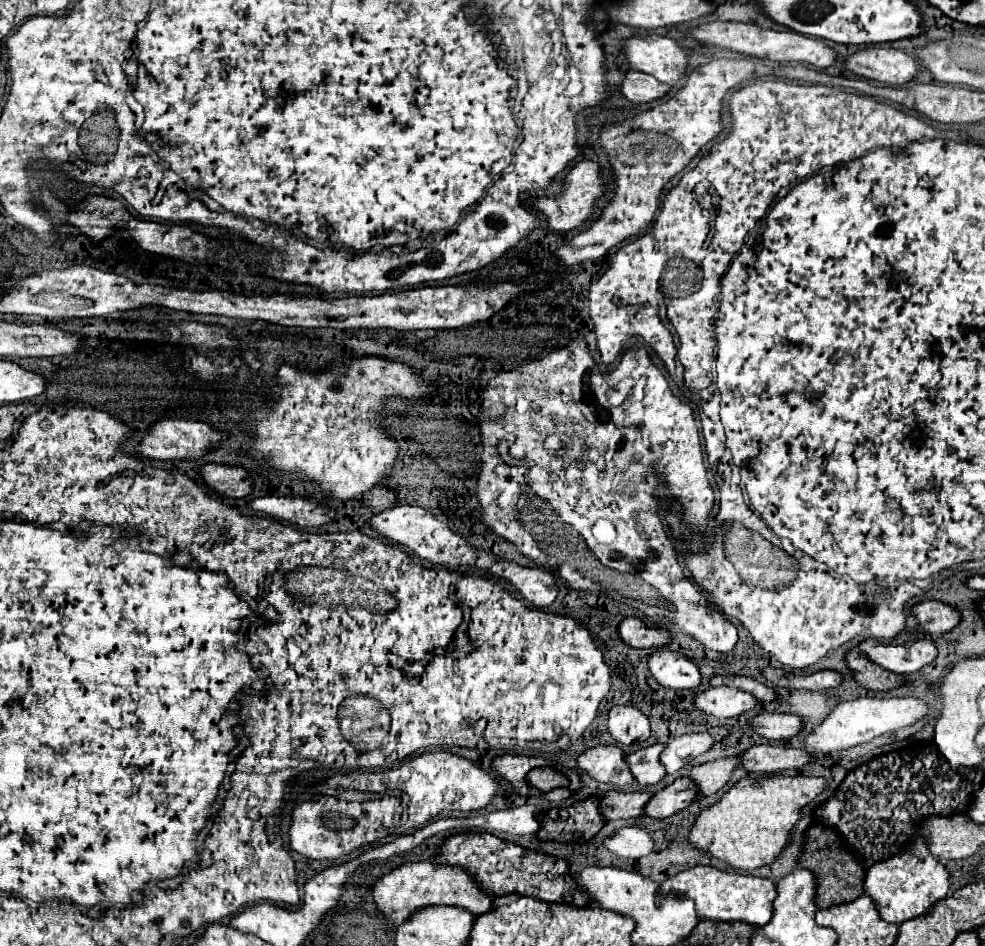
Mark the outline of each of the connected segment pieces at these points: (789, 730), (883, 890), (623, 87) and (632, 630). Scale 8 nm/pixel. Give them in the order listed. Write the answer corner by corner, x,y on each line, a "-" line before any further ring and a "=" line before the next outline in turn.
763,711
751,719
751,729
769,741
787,741
801,731
801,721
795,715
=
915,833
915,837
909,839
905,849
887,861
873,863
865,871
865,881
863,881
863,891
869,895
883,921
887,923
903,923
907,919
919,917
931,909
933,903
943,899
949,891
949,873
945,871
943,863
931,857
927,849
927,841
923,839
921,833
=
627,71
621,79
619,91
631,103
647,103
647,101
657,99
657,95
665,95
669,91
669,85
657,81
655,77
647,73
=
627,617
621,621
619,625
619,635
621,639
629,645
629,647
637,647
637,649
651,649
651,647
661,647
667,645
671,641
669,631
665,629
655,629
655,627
647,627
641,619
637,617

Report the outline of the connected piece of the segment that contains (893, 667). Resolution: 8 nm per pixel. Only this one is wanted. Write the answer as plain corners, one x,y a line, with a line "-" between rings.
867,639
857,645
861,653
871,657
871,661
891,673
913,673
937,657
935,643
931,639
907,641
903,645
877,643

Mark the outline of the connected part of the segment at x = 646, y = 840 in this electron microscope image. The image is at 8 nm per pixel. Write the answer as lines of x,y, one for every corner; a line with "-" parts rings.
629,825
629,827
621,827
615,835
605,837
603,845
617,857
639,859
639,857
645,857
647,853
651,853
653,839
645,829
641,829
637,825

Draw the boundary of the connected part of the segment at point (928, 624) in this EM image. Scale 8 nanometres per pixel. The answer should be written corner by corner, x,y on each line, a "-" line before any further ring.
923,601
915,603
911,607
911,613
915,615
917,623
927,635
941,635
951,631
959,623
959,613
939,601

